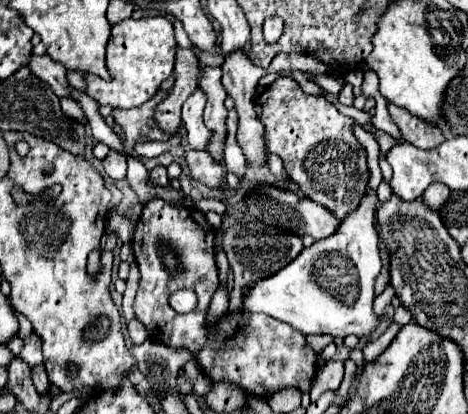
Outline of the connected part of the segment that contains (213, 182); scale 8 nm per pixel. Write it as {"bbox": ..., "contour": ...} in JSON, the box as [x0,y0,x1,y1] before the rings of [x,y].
{"bbox":[184,149,222,189],"contour":[[[188,149],[184,153],[184,159],[188,163],[188,169],[190,169],[190,175],[198,181],[202,181],[204,185],[216,189],[220,187],[222,183],[222,167],[204,151],[194,151],[194,149]]]}

